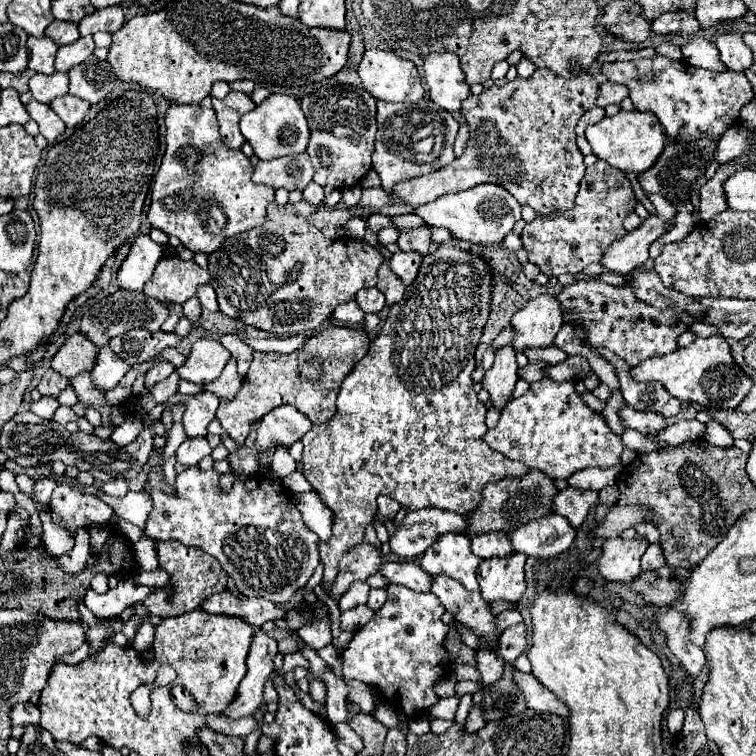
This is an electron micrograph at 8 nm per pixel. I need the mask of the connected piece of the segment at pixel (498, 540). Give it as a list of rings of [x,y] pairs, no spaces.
[[[489,531],[489,533],[481,533],[481,535],[471,535],[471,551],[481,557],[481,559],[491,559],[491,557],[503,557],[503,555],[511,555],[511,543],[509,537],[501,531]]]

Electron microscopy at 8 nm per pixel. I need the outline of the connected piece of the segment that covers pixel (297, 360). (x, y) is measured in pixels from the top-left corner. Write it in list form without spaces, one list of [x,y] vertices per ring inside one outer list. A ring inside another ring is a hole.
[[[327,327],[325,331],[311,337],[301,349],[297,349],[289,355],[255,351],[251,367],[249,367],[235,399],[233,401],[221,399],[221,403],[219,403],[217,419],[219,419],[221,427],[235,439],[237,445],[243,445],[251,433],[251,425],[255,421],[263,419],[263,415],[267,415],[267,411],[271,411],[279,405],[297,407],[301,413],[305,413],[309,417],[309,421],[313,425],[327,423],[337,411],[335,399],[337,399],[343,379],[351,373],[355,363],[365,357],[369,343],[371,341],[363,329]],[[305,361],[317,361],[321,365],[321,379],[317,379],[315,383],[309,383],[307,379],[303,379],[299,375],[299,367]]]

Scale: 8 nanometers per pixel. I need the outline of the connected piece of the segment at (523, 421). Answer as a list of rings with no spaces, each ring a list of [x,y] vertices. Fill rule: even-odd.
[[[549,377],[537,383],[531,383],[531,389],[523,397],[511,399],[507,407],[501,411],[501,419],[497,427],[489,429],[483,439],[491,449],[499,451],[507,459],[521,461],[531,469],[547,473],[547,477],[551,479],[569,479],[575,471],[581,471],[587,467],[613,467],[619,463],[619,455],[623,451],[621,437],[609,431],[603,415],[591,411],[581,401],[581,397],[575,393],[575,383],[573,381],[557,383]]]

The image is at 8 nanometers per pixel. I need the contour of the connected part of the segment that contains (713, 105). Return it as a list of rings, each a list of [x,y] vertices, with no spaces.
[[[657,55],[655,59],[603,63],[601,73],[611,83],[627,85],[635,109],[655,113],[669,141],[693,143],[701,139],[701,135],[719,141],[723,133],[739,121],[741,107],[755,97],[745,73],[713,73],[693,67],[687,61],[671,61],[663,55]]]

